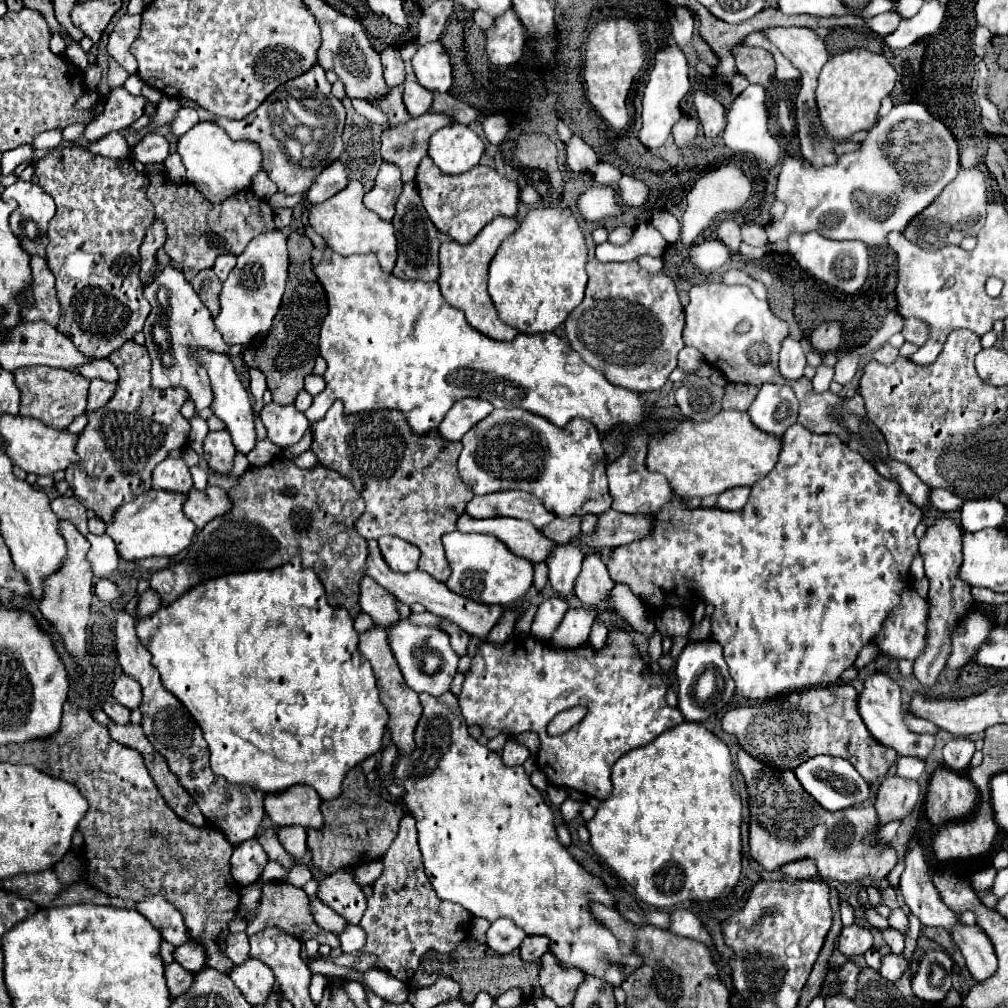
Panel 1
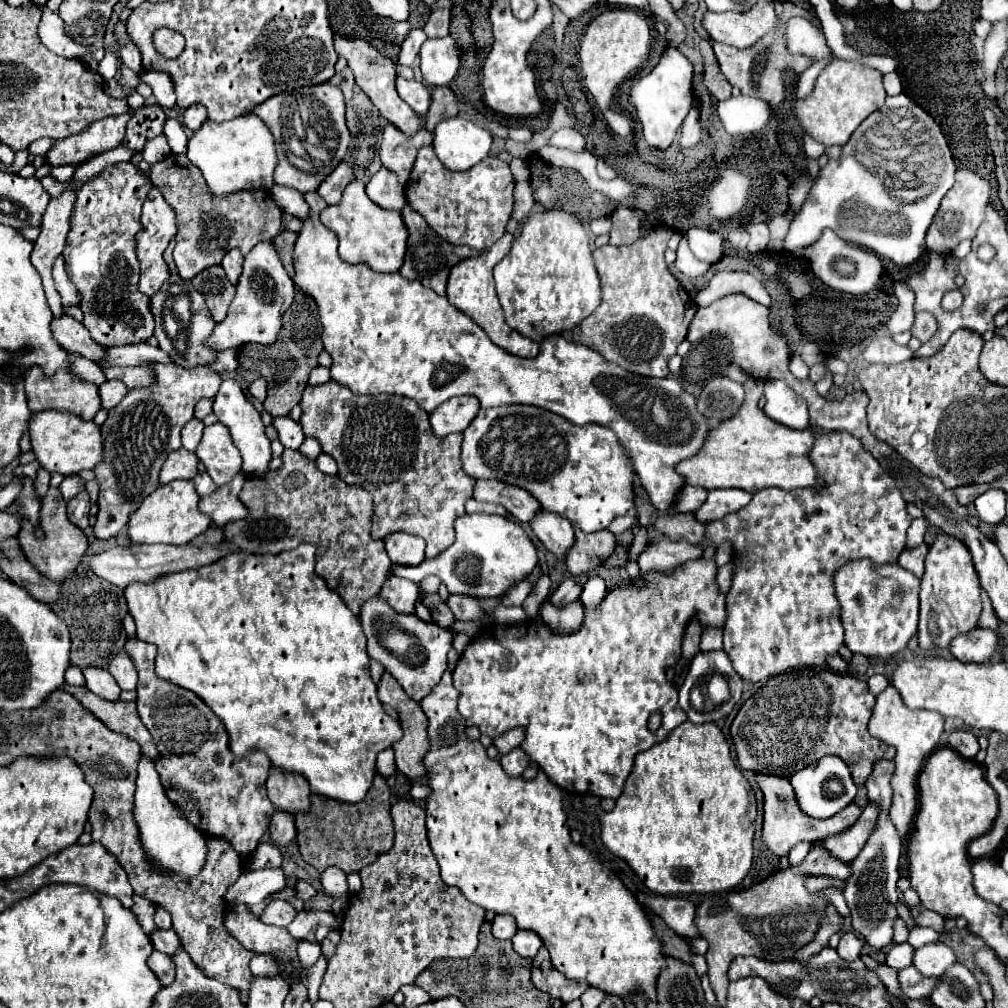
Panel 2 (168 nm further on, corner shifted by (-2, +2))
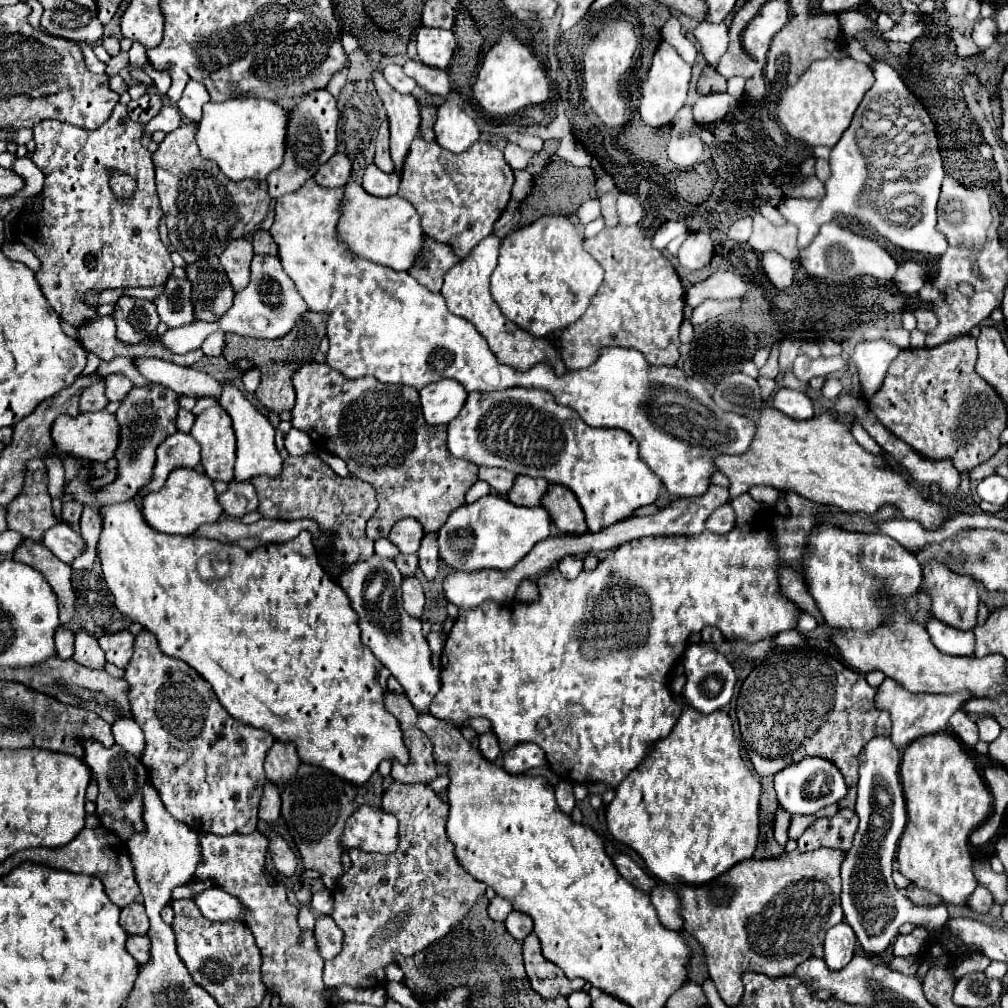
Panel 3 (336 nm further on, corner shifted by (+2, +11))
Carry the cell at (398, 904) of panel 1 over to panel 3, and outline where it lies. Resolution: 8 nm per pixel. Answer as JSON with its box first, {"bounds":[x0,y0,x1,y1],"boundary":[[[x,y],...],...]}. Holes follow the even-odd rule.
{"bounds":[324,782,486,988],"boundary":[[[394,782],[382,798],[382,808],[398,818],[398,848],[392,854],[372,854],[360,848],[350,848],[352,868],[344,872],[334,888],[334,912],[332,918],[344,932],[342,952],[324,964],[324,984],[374,988],[386,984],[386,966],[396,964],[398,956],[414,956],[428,948],[434,940],[442,940],[450,928],[458,926],[466,912],[486,894],[486,884],[468,876],[454,858],[454,844],[446,838],[444,826],[448,816],[448,804],[426,784],[400,784]]]}

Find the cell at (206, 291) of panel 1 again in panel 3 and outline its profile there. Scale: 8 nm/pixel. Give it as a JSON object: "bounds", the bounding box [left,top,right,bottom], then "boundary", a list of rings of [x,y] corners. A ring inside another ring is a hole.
{"bounds":[186,256,234,322],"boundary":[[[208,256],[188,264],[186,274],[192,282],[192,304],[196,318],[204,322],[218,320],[232,306],[234,298],[234,290],[218,256]]]}

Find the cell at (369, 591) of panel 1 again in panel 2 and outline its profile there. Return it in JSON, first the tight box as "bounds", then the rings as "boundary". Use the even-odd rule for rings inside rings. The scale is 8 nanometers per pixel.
{"bounds":[380,577,418,613],"boundary":[[[388,577],[380,589],[380,595],[398,613],[414,613],[414,607],[418,601],[418,585],[402,577]]]}

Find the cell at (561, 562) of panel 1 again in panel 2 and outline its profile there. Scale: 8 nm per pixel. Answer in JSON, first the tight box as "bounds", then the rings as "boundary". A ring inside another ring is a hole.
{"bounds":[530,507,574,559],"boundary":[[[540,507],[538,515],[530,521],[530,527],[534,535],[548,547],[550,553],[554,553],[558,559],[564,559],[570,543],[574,543],[574,531],[572,523],[558,513],[548,513],[546,509]]]}

